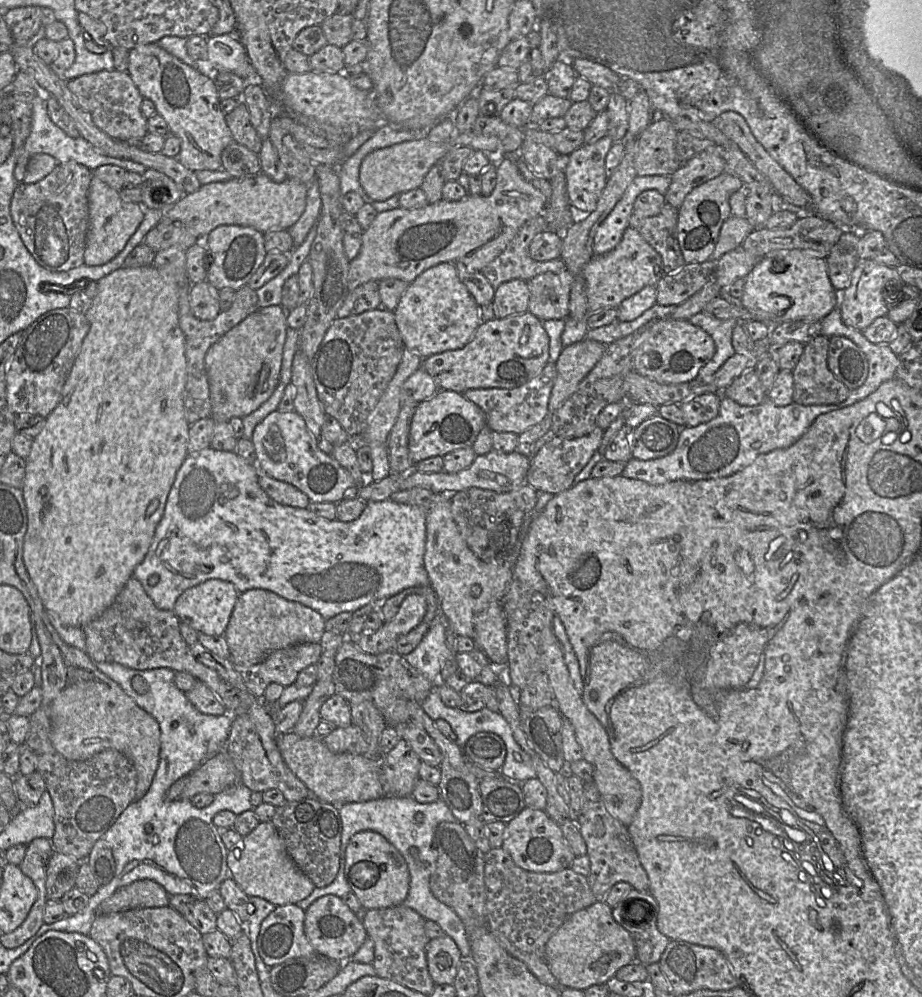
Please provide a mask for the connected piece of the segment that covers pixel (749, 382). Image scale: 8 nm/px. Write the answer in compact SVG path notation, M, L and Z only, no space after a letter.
M755 368L744 371L721 394L743 406L759 405L767 399Z

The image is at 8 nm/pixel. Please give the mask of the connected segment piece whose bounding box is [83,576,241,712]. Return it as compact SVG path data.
M131 576L113 603L83 627L85 652L93 662L114 662L136 670L169 668L174 672L187 672L205 683L228 712L235 712L241 704L238 689L192 655L180 634L179 621L172 610L158 609L140 581Z

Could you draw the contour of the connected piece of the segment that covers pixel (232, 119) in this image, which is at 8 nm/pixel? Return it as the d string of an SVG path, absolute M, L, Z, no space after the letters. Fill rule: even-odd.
M242 100L230 113L226 114L225 120L234 141L259 154L262 139L252 126L249 110Z

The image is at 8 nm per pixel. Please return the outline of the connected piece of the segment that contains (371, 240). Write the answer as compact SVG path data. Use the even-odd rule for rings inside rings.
M504 157L496 167L496 185L489 196L468 194L458 201L439 200L417 209L397 207L377 213L370 226L363 232L358 255L350 261L348 289L355 289L368 281L381 281L388 278L414 281L425 270L440 263L462 262L469 272L482 269L498 257L513 240L519 229L529 220L543 213L546 197L527 182L510 157Z

